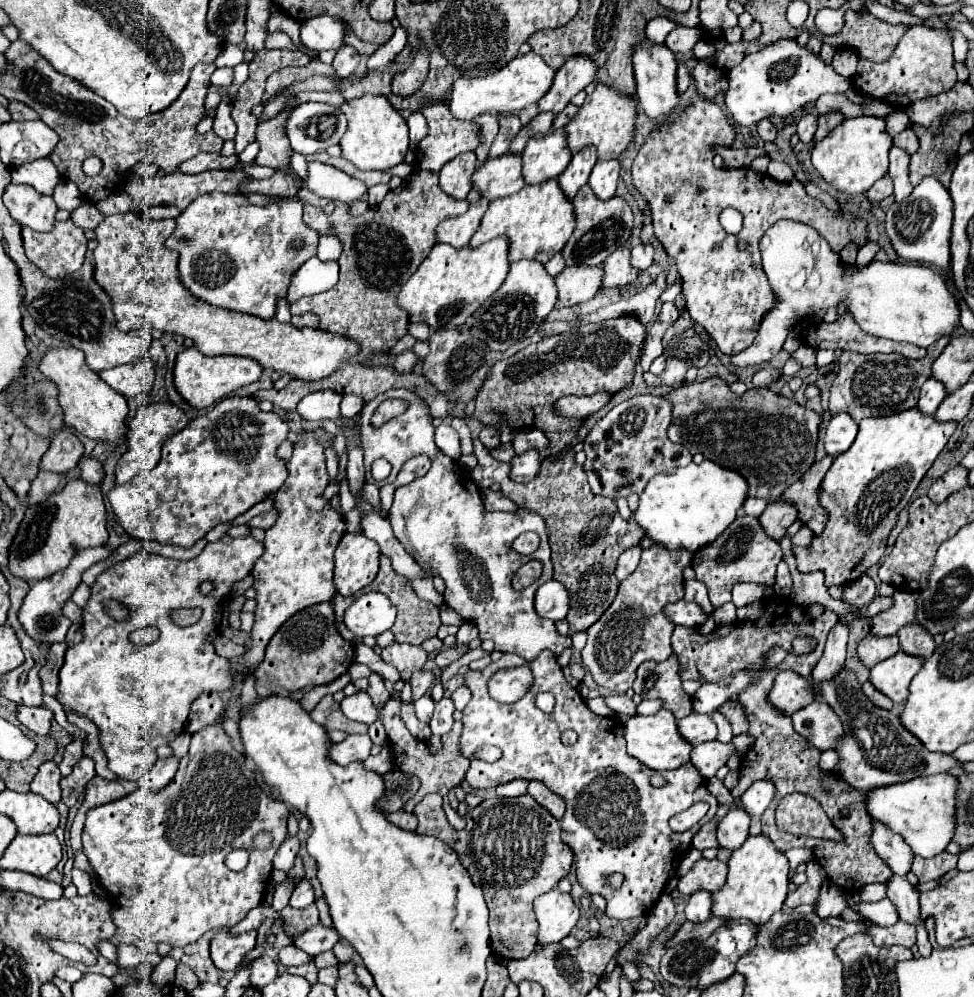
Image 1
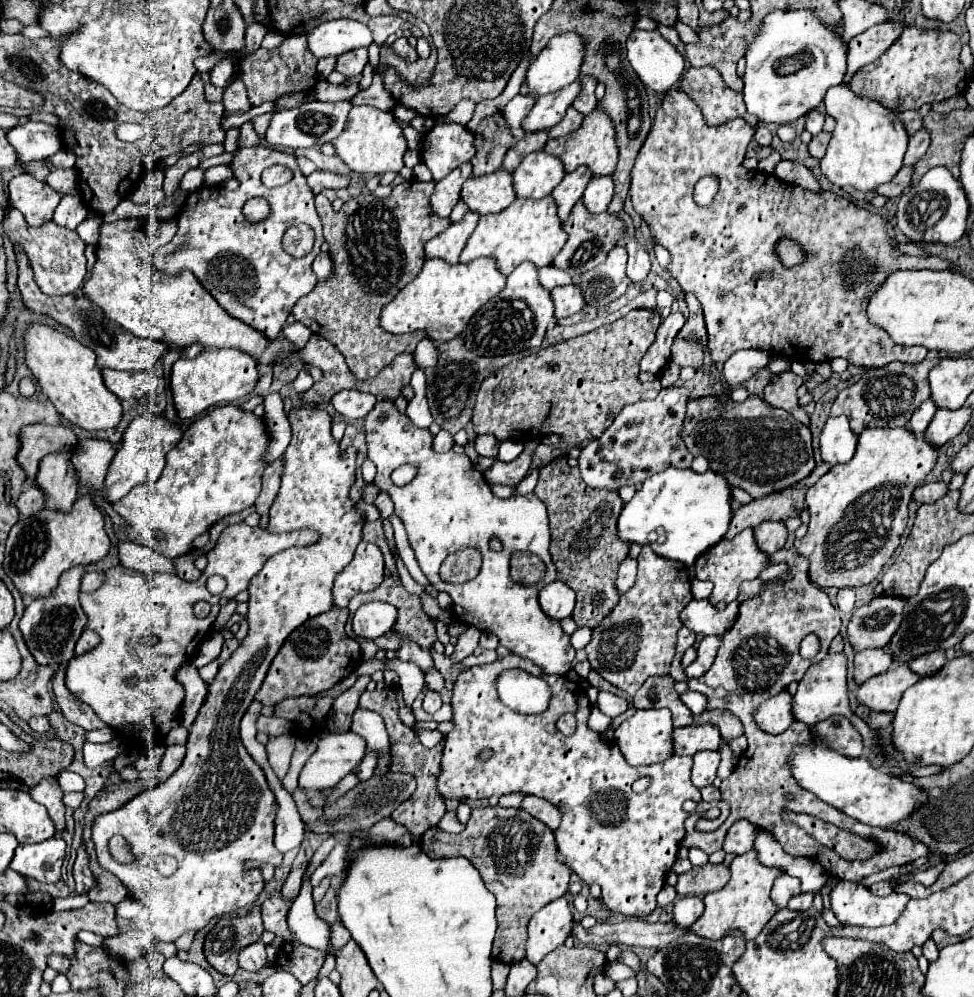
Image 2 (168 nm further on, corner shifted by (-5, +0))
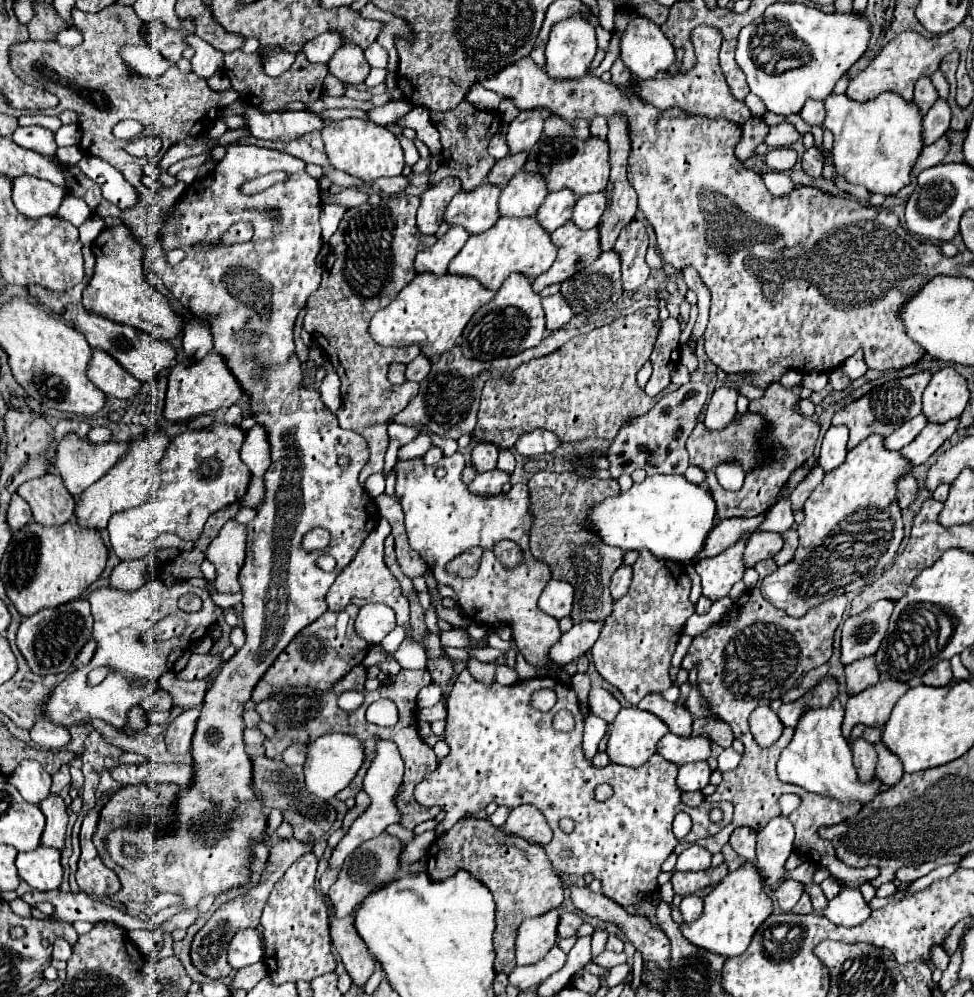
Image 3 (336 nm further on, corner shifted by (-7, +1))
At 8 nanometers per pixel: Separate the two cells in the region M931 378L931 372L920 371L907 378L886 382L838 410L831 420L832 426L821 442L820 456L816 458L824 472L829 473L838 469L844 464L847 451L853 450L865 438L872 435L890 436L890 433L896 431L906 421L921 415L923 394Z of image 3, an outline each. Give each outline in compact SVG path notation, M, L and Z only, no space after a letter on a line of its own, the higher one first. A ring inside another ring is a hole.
M920 371L907 378L899 378L892 380L873 388L864 394L860 399L847 404L838 410L831 420L834 426L847 426L849 431L849 440L847 443L847 451L853 450L856 445L860 444L865 438L872 435L882 437L890 436L902 426L906 421L921 415L923 407L923 394L926 391L928 383L932 378L929 371Z
M832 425L825 434L821 442L820 456L816 458L816 461L825 473L829 473L845 462L849 431L847 426Z

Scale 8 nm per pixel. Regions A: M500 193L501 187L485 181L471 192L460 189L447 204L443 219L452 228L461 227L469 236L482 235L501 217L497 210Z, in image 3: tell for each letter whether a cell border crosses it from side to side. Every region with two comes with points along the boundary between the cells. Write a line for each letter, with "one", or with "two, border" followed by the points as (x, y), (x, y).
A: one

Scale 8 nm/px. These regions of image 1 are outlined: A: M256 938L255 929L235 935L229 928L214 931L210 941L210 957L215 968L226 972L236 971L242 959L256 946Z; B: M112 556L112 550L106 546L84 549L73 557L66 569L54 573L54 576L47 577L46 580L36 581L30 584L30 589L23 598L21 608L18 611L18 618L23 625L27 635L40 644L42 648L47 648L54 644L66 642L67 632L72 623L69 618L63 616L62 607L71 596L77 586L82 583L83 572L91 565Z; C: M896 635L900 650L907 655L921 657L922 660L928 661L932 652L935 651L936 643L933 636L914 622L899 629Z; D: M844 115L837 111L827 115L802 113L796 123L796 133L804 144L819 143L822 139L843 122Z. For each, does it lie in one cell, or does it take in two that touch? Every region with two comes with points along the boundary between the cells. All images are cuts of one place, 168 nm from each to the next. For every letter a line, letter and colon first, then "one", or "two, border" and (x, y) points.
A: one
B: one
C: one
D: two, border (818, 114), (816, 130), (812, 136), (813, 142)

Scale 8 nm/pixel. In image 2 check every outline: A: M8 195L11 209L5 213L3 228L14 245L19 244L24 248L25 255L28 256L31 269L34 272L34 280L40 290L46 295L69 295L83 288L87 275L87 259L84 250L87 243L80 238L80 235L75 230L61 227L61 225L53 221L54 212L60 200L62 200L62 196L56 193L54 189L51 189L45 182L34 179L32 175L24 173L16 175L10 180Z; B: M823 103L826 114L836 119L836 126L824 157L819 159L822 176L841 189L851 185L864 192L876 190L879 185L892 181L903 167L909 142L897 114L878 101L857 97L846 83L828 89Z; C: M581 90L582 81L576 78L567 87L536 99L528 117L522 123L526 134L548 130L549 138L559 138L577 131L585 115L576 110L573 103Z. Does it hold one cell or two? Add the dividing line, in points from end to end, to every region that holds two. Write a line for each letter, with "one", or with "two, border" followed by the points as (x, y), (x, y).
A: two, border (11, 208), (14, 207), (32, 226), (39, 226), (48, 220), (52, 220)
B: one
C: two, border (572, 106), (565, 111), (557, 123), (547, 129)

